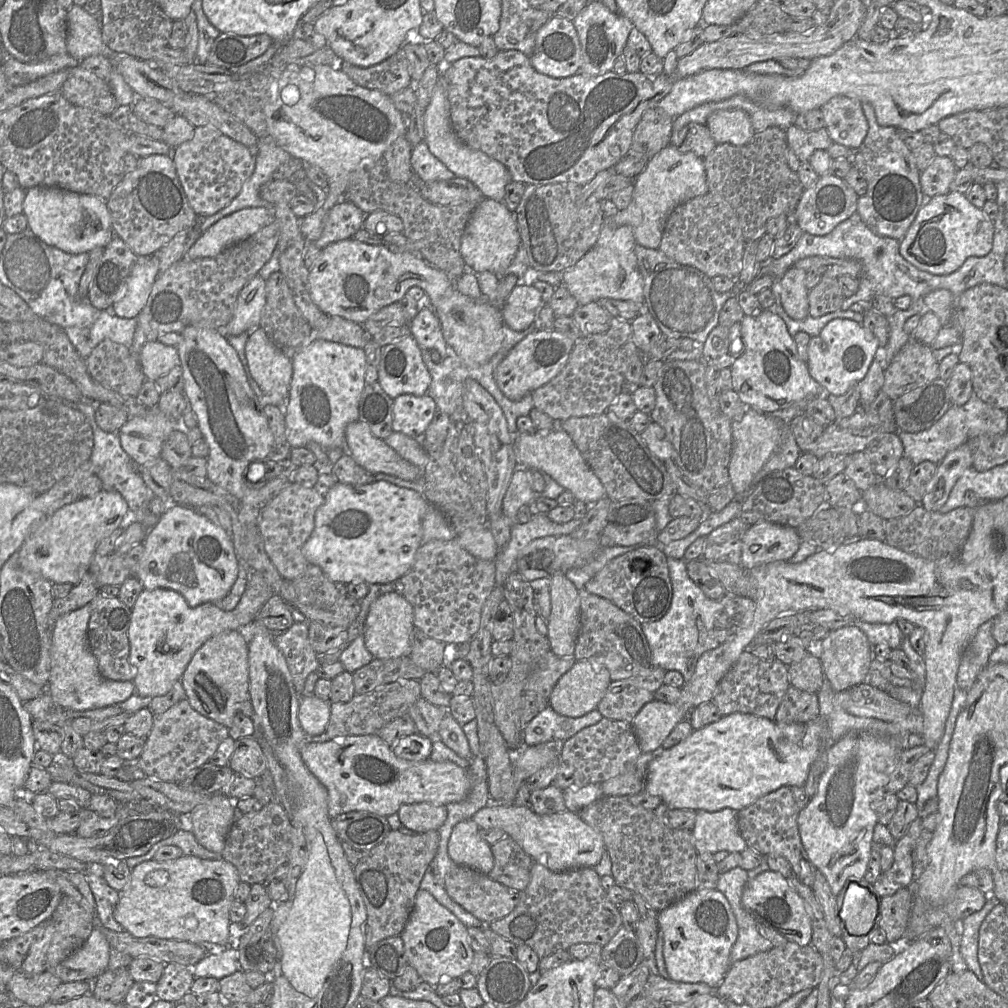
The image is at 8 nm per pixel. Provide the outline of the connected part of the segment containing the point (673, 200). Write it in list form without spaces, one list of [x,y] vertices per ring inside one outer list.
[[[667,146],[653,156],[643,171],[634,180],[632,200],[627,208],[616,209],[609,201],[602,201],[604,217],[617,226],[630,226],[636,244],[658,249],[667,218],[680,204],[708,193],[703,159],[693,152],[680,152]]]

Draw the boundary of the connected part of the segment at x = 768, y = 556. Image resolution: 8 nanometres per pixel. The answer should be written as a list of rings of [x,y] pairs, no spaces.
[[[772,522],[749,525],[742,538],[740,566],[752,570],[775,561],[789,561],[800,542],[795,528]]]

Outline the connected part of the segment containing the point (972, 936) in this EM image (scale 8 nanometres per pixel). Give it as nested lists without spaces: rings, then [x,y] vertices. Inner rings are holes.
[[[986,894],[986,897],[988,900],[979,911],[969,915],[959,923],[961,955],[967,969],[973,972],[980,981],[983,981],[983,974],[977,956],[979,928],[989,912],[1000,903],[992,894]]]

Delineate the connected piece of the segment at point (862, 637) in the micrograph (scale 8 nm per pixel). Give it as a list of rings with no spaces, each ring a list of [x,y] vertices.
[[[847,625],[831,630],[820,642],[819,657],[824,677],[835,692],[840,692],[858,685],[868,678],[872,661],[872,647],[866,635],[855,625]]]

